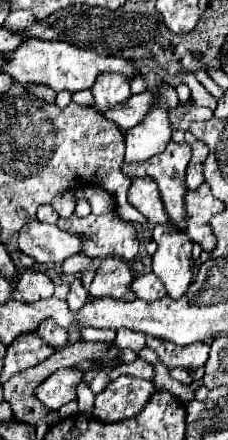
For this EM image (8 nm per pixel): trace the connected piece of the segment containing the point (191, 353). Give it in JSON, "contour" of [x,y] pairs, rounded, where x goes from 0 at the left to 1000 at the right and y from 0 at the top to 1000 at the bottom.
{"contour":[[[640,764],[640,786],[693,805],[702,827],[737,836],[816,836],[816,841],[860,841],[904,827],[912,814],[912,782],[860,777],[833,786],[772,786],[754,777],[684,773],[667,764]]]}

